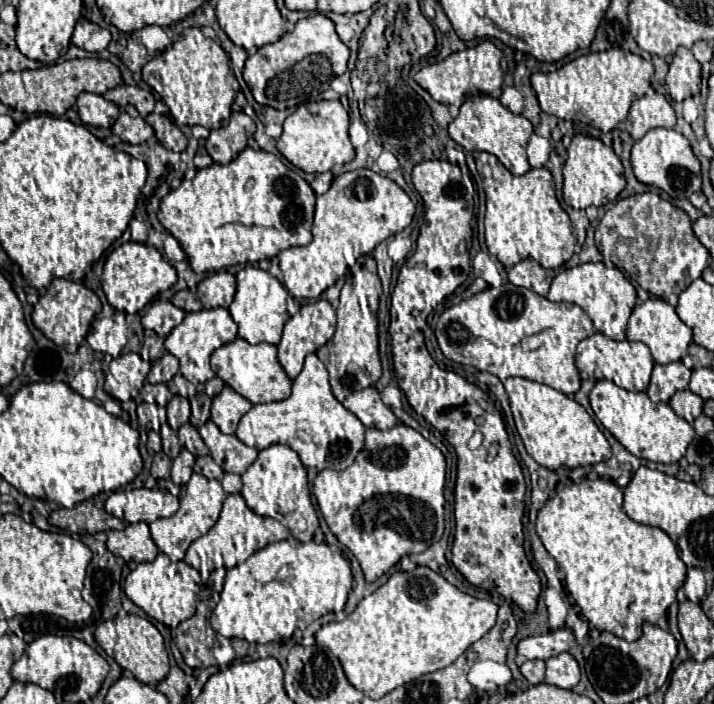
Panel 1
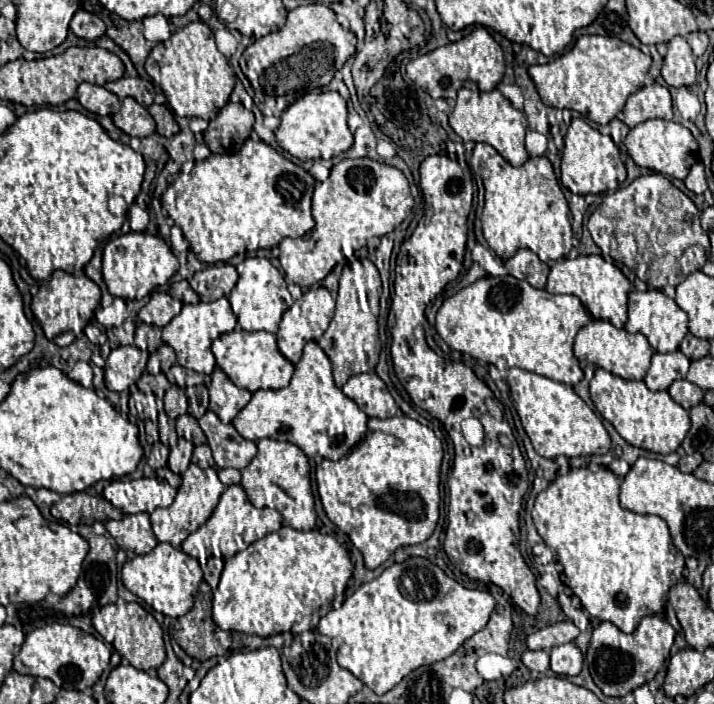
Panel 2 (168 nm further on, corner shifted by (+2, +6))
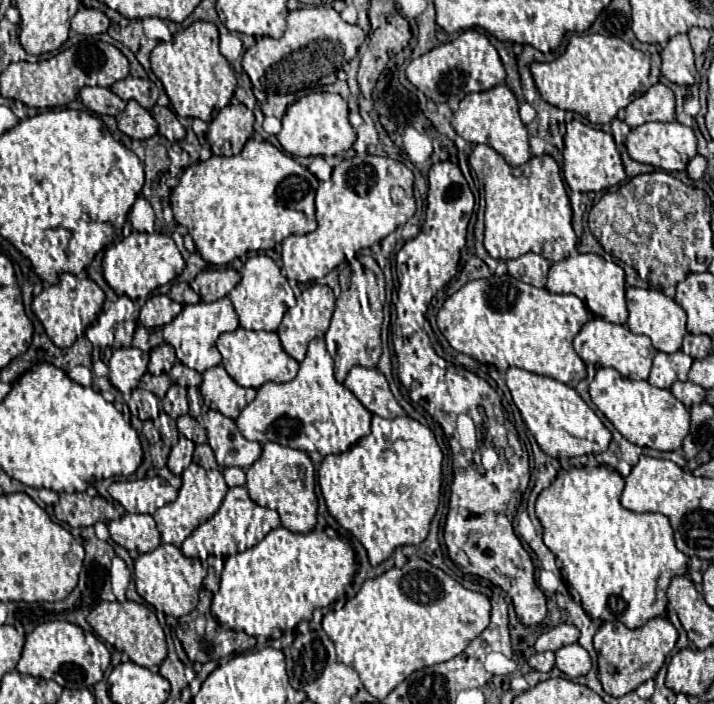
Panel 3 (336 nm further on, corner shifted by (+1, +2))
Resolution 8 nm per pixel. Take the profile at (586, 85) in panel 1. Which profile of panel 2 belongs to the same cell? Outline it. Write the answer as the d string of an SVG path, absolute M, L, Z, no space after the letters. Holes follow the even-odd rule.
M581 36L569 52L547 64L529 66L541 100L553 108L569 108L587 114L597 124L609 124L625 106L629 94L654 82L649 75L651 56L631 44L609 36Z

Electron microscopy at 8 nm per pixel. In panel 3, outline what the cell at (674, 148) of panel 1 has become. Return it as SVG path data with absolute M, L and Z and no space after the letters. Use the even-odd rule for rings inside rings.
M646 122L634 128L626 138L626 150L632 160L666 172L684 172L688 162L698 154L692 128L682 126L680 122Z

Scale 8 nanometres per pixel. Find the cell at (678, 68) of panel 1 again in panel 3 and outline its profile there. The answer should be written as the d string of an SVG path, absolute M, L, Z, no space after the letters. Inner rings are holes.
M678 34L668 40L666 48L660 52L662 56L662 74L678 84L678 86L692 86L694 84L694 52L690 48L688 36Z

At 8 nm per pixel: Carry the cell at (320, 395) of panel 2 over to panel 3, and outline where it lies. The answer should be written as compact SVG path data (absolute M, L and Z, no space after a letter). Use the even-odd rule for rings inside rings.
M316 338L308 344L308 352L292 382L266 382L258 388L256 398L240 412L236 426L246 440L264 444L276 442L302 452L342 454L360 438L370 434L372 414L334 378L334 362L326 350L324 340Z

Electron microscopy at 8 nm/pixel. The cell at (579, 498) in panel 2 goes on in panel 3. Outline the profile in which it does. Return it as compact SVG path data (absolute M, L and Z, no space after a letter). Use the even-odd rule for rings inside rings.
M608 466L572 468L542 490L536 500L536 516L544 528L544 544L562 562L562 576L580 594L582 608L590 618L618 620L628 628L640 628L650 618L664 616L668 598L666 588L674 576L686 574L686 556L674 546L670 522L662 514L634 514L620 506L624 478Z

